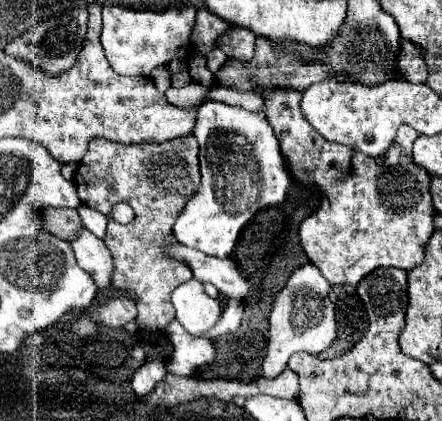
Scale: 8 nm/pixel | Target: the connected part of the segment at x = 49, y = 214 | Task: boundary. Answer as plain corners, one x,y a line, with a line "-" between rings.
45,208
41,218
45,232
61,240
73,240
77,228
81,228
81,218
77,210
71,208

